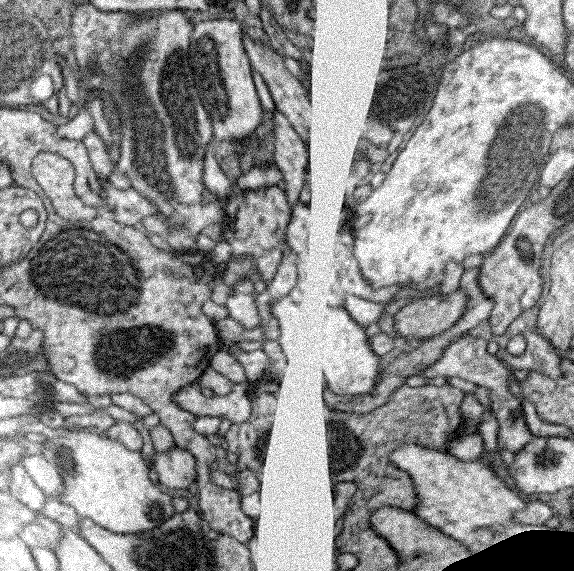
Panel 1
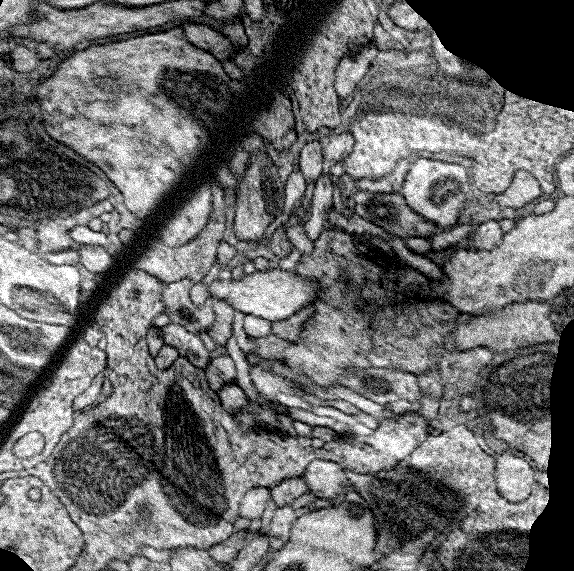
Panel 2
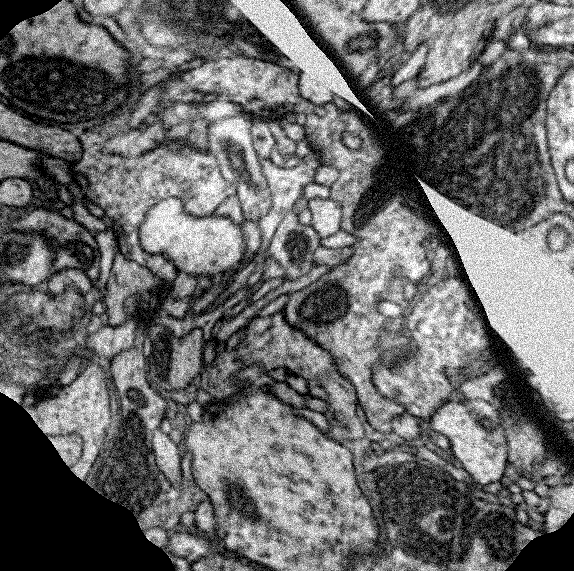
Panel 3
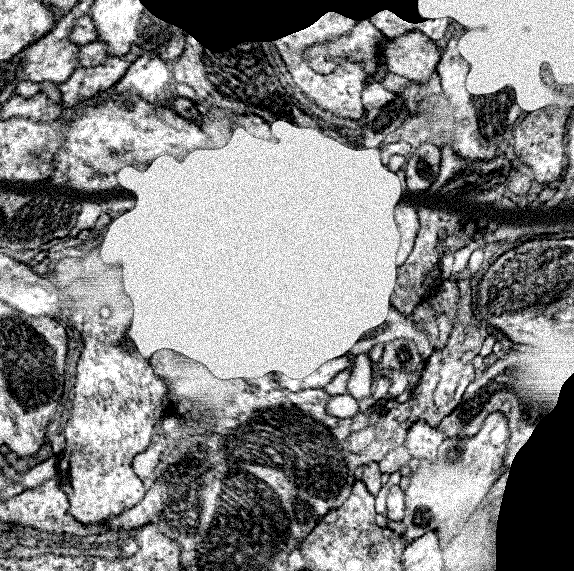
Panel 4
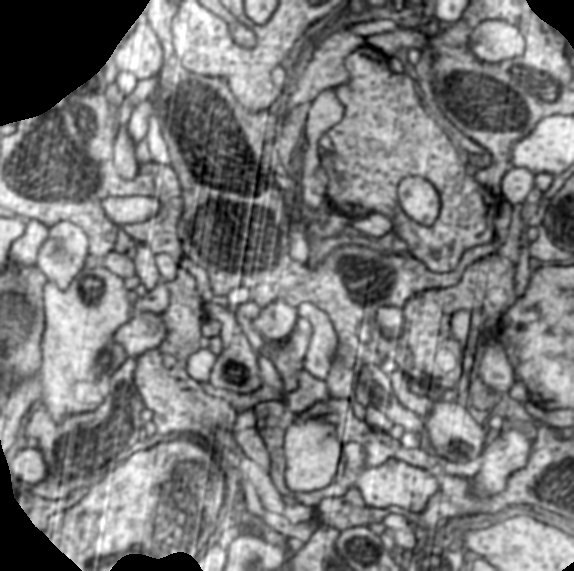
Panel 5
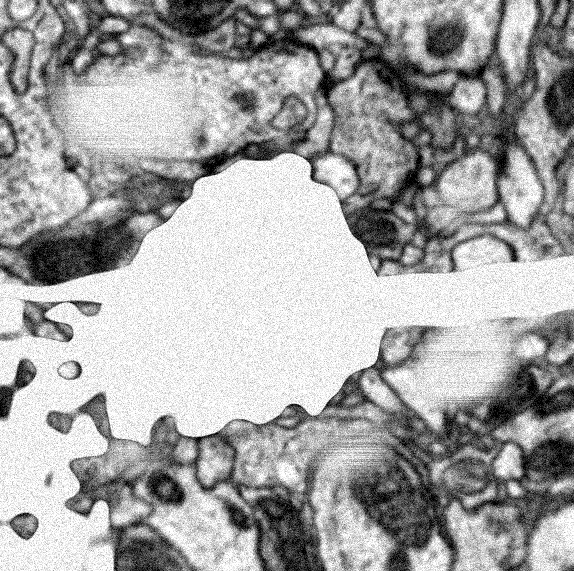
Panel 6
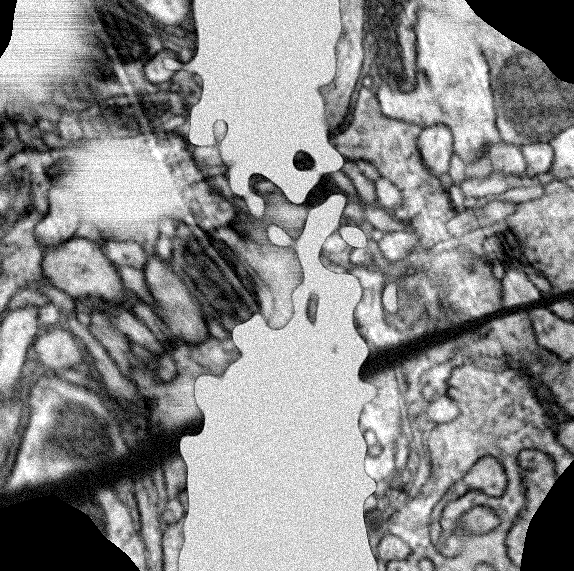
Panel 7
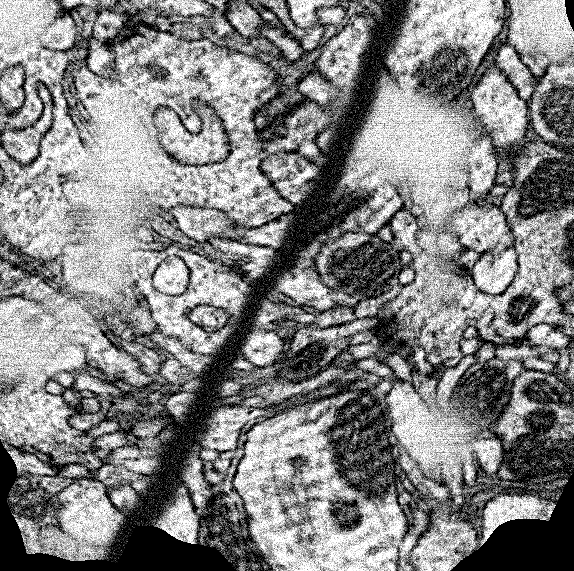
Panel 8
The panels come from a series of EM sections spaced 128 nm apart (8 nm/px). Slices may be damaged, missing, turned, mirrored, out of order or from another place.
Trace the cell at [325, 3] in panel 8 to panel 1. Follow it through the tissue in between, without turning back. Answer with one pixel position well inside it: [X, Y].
[226, 82]

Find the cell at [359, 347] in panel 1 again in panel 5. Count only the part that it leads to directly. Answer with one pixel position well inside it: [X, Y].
[311, 450]

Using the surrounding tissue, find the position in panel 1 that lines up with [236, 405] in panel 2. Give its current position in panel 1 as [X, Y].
[213, 387]

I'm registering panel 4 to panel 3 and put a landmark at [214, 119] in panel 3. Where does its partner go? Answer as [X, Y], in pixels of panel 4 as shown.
[441, 337]

